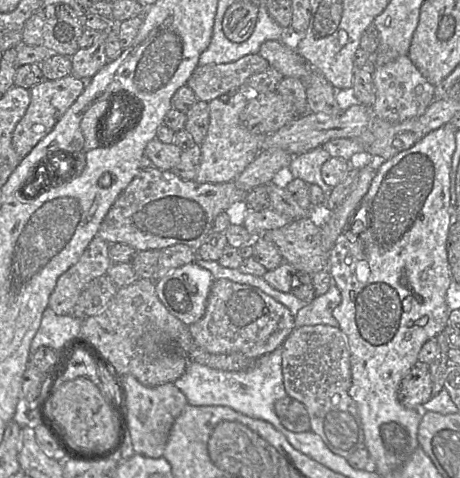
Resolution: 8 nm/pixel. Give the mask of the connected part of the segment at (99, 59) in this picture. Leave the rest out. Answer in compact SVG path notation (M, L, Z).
M110 30L100 31L94 43L88 48L79 48L71 56L72 74L81 80L90 80L100 69L109 63L105 53L106 39Z

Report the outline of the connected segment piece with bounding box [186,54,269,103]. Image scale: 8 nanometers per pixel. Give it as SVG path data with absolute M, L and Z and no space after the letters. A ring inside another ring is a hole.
M259 54L247 55L235 62L198 66L186 86L203 102L245 88L248 78L269 68Z

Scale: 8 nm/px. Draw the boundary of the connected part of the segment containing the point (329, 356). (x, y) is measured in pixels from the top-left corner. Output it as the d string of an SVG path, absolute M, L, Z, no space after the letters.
M329 325L295 328L282 348L282 374L287 396L301 402L310 418L311 431L319 435L335 454L347 459L353 452L365 447L364 432L356 403L349 394L352 383L350 350L347 336L338 327Z

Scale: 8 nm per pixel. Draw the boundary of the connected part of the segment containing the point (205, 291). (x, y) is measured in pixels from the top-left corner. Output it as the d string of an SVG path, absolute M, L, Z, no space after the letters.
M190 263L154 282L156 294L166 309L191 325L204 315L214 280L210 271Z

